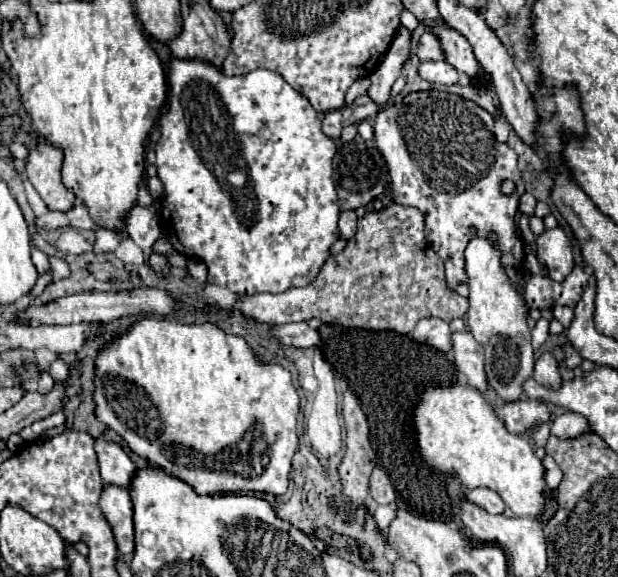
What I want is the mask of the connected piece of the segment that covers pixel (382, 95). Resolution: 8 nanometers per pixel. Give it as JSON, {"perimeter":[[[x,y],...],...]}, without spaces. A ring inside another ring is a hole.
{"perimeter":[[[400,27],[394,41],[390,43],[390,49],[384,53],[378,69],[370,75],[372,85],[368,89],[368,95],[380,105],[388,103],[390,87],[402,73],[404,63],[410,59],[410,39],[410,31],[406,27]]]}

